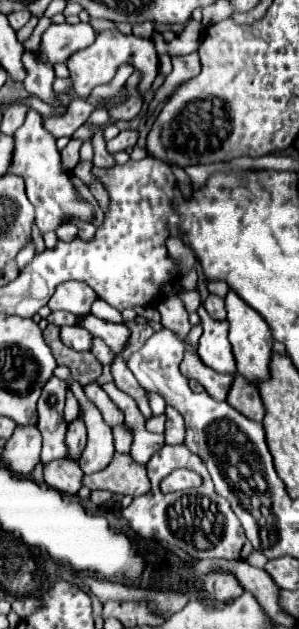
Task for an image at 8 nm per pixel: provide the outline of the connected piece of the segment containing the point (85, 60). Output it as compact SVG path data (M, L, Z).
M118 30L98 32L96 42L88 50L82 50L80 54L74 54L70 58L68 70L70 70L72 84L74 84L74 92L80 98L86 98L92 92L92 88L110 82L114 78L118 66L122 66L122 64L132 64L142 74L142 80L148 76L148 84L140 82L140 92L144 92L146 86L150 88L156 74L158 74L158 54L156 54L156 48L154 48L152 40L140 38L140 36L134 36L134 34L122 34Z

